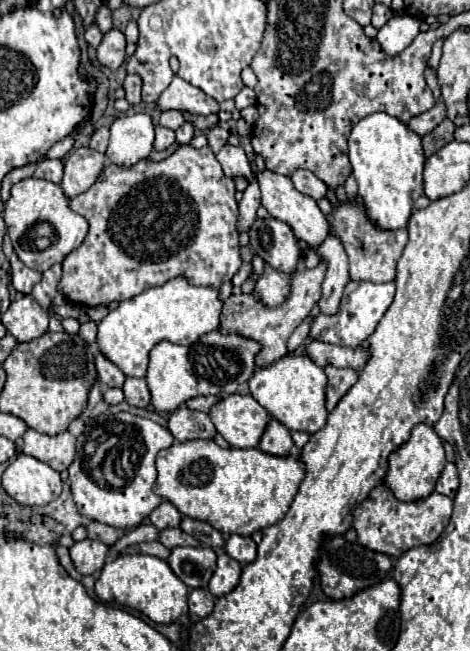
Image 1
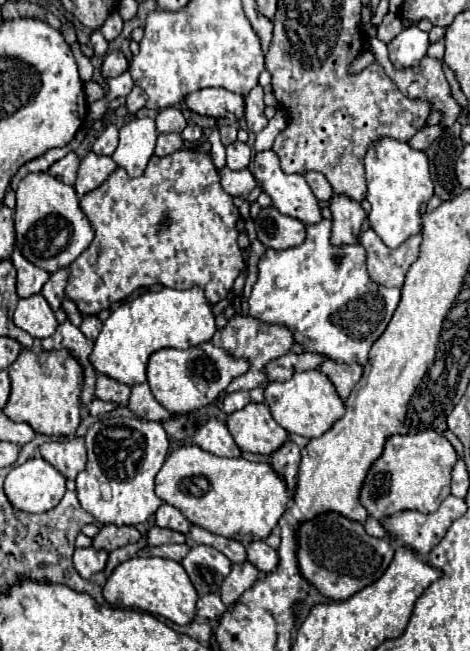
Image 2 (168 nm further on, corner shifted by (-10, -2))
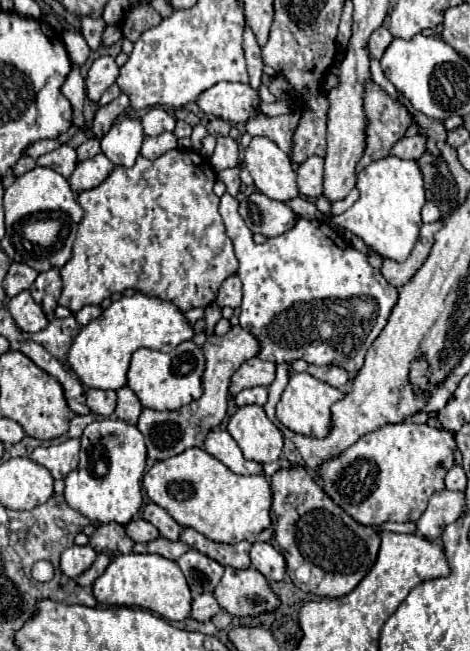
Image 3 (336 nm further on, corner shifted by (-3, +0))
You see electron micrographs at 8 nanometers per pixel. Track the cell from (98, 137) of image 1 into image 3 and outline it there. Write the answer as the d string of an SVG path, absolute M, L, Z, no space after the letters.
M89 138L87 142L83 142L83 144L77 148L77 160L83 162L83 160L87 160L87 158L97 156L99 152L101 152L101 148L99 148L99 140L97 140L97 138Z

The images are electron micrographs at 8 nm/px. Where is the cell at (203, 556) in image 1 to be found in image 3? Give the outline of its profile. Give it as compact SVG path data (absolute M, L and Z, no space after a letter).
M189 550L177 560L179 568L183 570L193 596L203 592L213 592L223 576L223 566L209 556L201 554L199 550Z

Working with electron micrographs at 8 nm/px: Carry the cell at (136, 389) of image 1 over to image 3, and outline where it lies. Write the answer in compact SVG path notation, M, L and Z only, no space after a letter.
M123 386L121 390L117 390L117 408L115 408L115 416L127 424L137 424L137 418L141 414L141 404L139 398L133 394L133 390L129 386Z

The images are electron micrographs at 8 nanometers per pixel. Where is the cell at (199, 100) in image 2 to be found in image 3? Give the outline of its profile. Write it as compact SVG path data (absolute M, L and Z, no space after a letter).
M219 82L201 94L197 104L205 114L213 114L227 122L245 124L255 116L261 100L257 90L249 84Z

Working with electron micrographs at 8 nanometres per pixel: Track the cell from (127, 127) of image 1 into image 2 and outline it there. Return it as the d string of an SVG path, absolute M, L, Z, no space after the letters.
M134 118L120 128L120 144L112 160L130 176L142 176L150 156L154 154L158 130L152 118Z

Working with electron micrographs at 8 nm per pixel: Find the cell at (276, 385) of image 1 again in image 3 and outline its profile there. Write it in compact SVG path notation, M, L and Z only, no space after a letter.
M293 374L277 404L277 420L295 434L325 438L331 432L331 406L343 396L345 394L339 388L333 388L327 382L313 378L311 374Z

